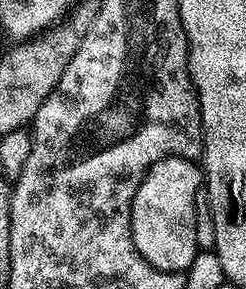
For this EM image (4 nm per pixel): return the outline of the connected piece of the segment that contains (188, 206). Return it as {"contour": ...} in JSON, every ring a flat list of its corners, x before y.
{"contour":[[177,155,153,164,144,175,131,203,133,243,153,267,161,271,185,273,198,253,196,201,204,184,201,167]]}

